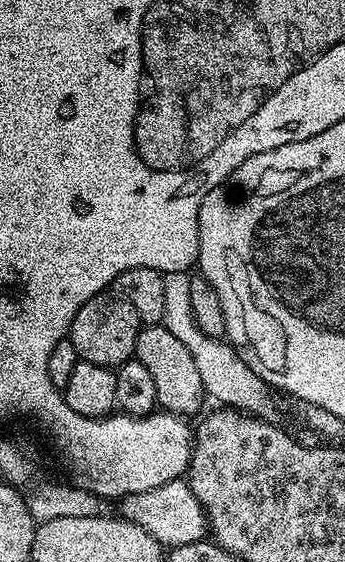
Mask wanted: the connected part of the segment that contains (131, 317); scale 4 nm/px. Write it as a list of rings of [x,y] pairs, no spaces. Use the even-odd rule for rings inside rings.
[[[102,293],[91,297],[91,301],[75,313],[75,321],[69,326],[67,337],[75,345],[78,360],[116,369],[134,358],[137,332],[142,327],[141,318],[131,305],[127,305],[127,301],[115,293]]]

